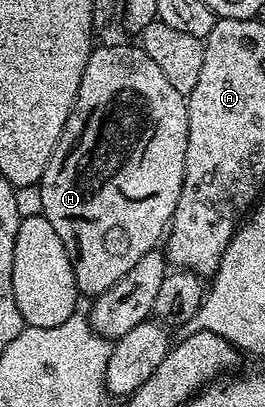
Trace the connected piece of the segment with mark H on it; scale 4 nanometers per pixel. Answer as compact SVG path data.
M98 45L89 54L87 68L83 68L83 80L79 84L77 98L73 102L73 110L69 113L67 124L55 144L55 152L51 152L51 160L43 172L39 183L42 192L42 214L51 220L51 228L63 240L63 248L73 265L75 284L82 295L96 296L107 292L115 280L123 280L147 252L151 252L162 241L163 235L169 229L169 222L173 218L175 208L179 204L179 192L183 188L185 175L185 161L187 160L187 98L186 95L175 92L175 88L159 72L155 60L147 56L147 52L140 45L133 46L101 46Z

